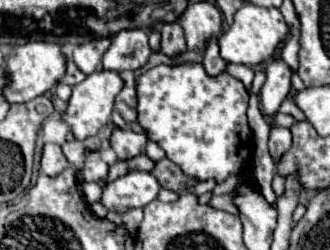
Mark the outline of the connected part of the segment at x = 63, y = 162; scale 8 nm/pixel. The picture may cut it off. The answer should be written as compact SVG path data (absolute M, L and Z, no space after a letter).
M45 144L43 156L41 156L41 172L45 176L57 176L63 172L63 168L69 168L67 158L61 152L59 144Z

